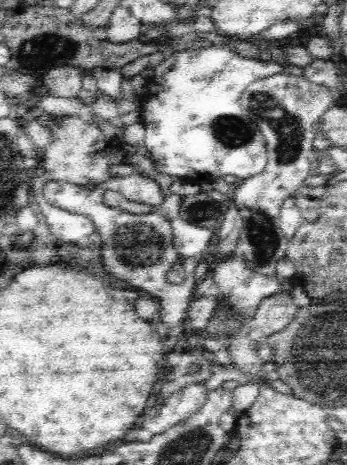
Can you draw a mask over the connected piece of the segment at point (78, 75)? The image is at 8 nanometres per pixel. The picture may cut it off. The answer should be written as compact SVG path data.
M59 66L48 70L40 80L40 84L52 96L58 98L76 98L82 90L83 72L72 66Z

